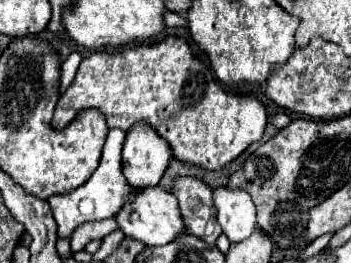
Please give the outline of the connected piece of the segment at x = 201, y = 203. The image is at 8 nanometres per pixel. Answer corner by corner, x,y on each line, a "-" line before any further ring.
180,177
174,183
174,191
180,203
182,219
192,235
214,245
222,229
216,221
216,207
212,201
212,189
194,177

